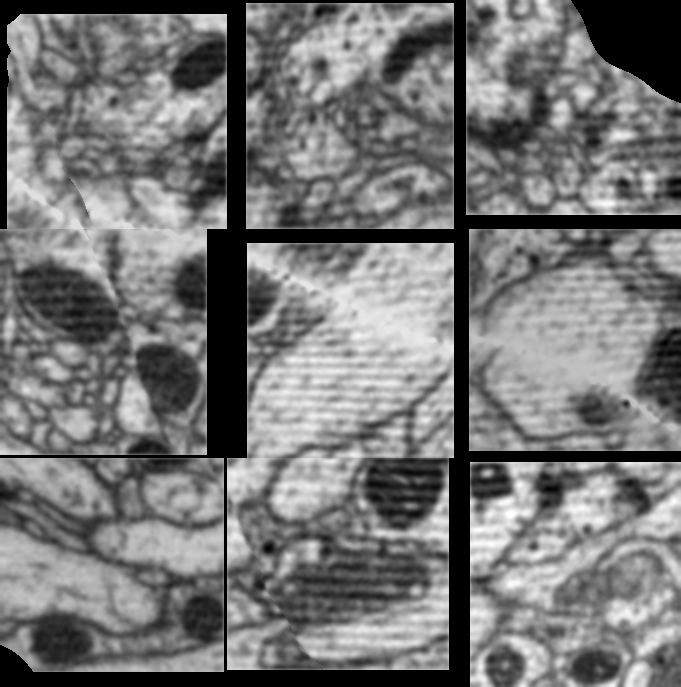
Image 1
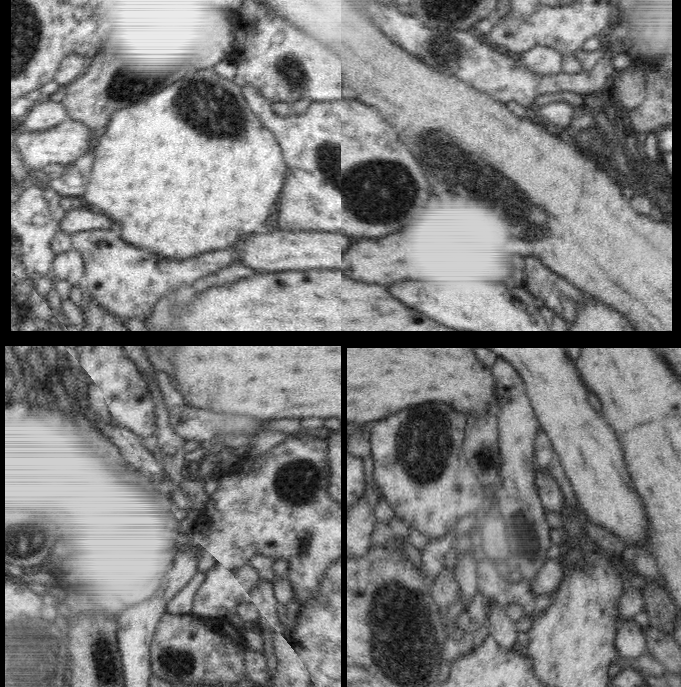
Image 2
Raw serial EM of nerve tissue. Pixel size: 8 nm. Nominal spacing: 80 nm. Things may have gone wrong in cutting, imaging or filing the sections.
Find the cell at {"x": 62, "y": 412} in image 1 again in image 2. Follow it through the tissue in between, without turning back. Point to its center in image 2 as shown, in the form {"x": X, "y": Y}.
{"x": 496, "y": 541}

